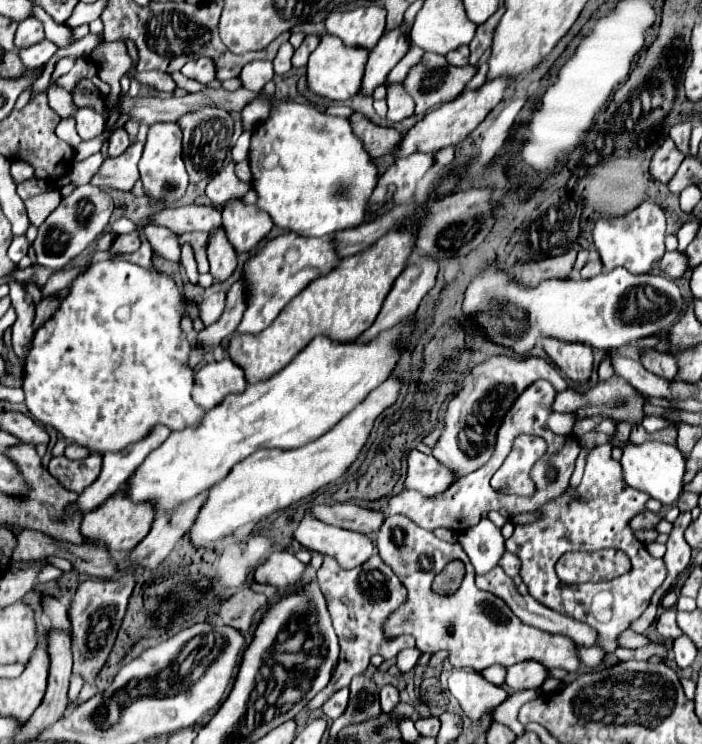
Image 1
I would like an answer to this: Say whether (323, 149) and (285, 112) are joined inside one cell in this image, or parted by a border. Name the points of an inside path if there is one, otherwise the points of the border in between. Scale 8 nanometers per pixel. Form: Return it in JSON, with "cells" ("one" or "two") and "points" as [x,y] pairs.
{"cells":"one","points":[[291,135]]}

